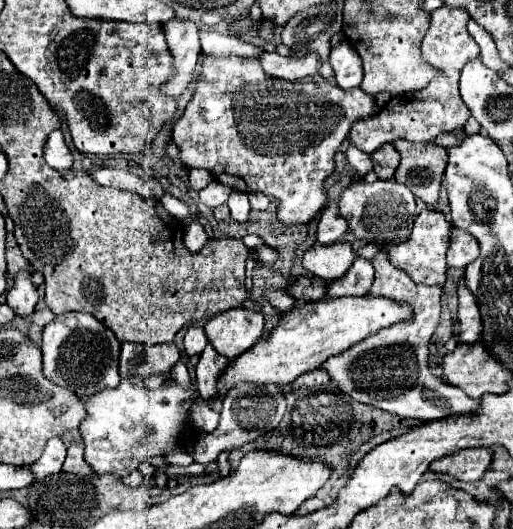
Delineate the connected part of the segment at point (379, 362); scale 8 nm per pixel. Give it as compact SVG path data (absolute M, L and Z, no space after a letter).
M379 250L375 254L373 266L375 266L375 280L373 280L373 286L367 292L367 296L371 296L371 298L381 296L381 298L391 298L393 302L407 302L411 306L411 310L413 310L413 316L403 320L403 322L397 322L393 326L387 326L387 328L379 330L377 334L369 334L367 338L353 344L345 352L329 358L329 362L323 362L321 368L353 400L363 402L363 404L371 404L375 408L381 408L381 410L391 412L391 414L401 416L401 418L419 418L419 420L429 422L429 420L445 418L449 414L471 414L471 412L475 412L477 410L477 400L469 398L463 390L457 390L457 386L447 384L445 380L433 376L431 368L429 368L429 362L427 362L429 360L429 342L431 342L431 336L433 336L433 332L435 332L435 328L439 324L439 316L441 316L441 292L443 292L441 286L415 284L405 274L405 270L399 270L389 262L385 250Z

